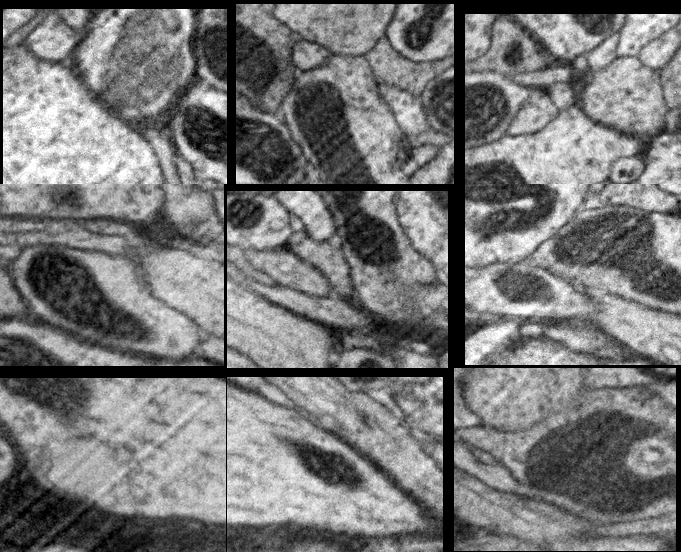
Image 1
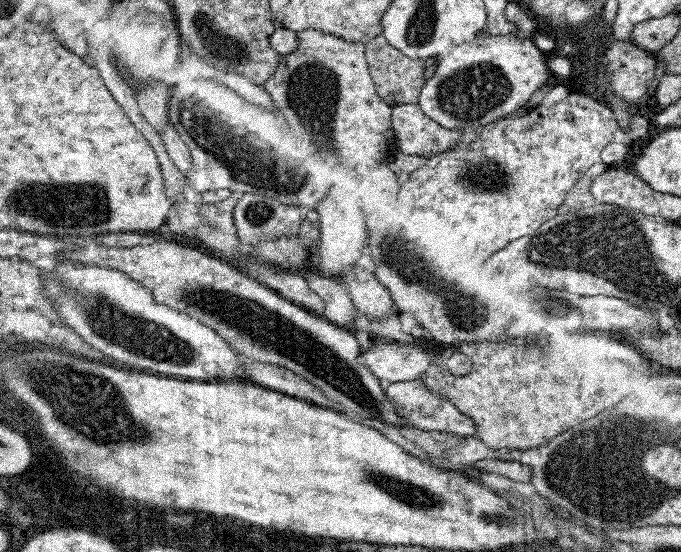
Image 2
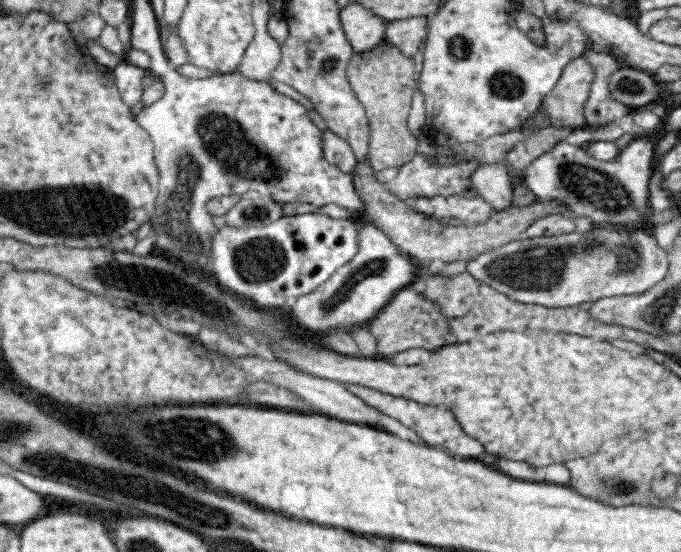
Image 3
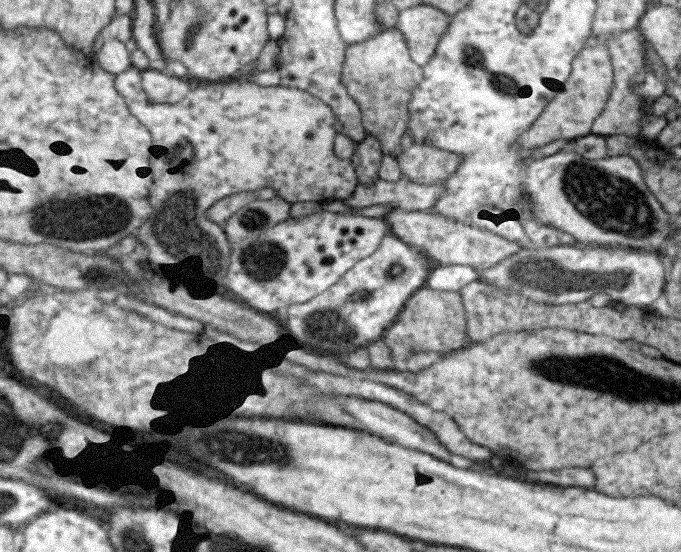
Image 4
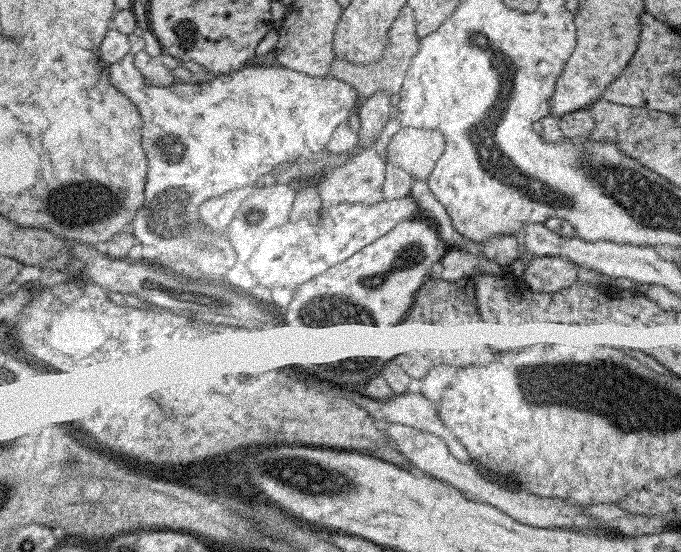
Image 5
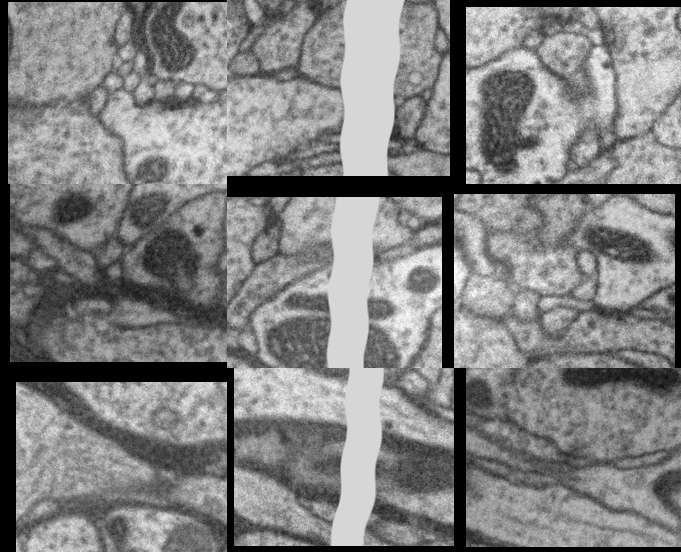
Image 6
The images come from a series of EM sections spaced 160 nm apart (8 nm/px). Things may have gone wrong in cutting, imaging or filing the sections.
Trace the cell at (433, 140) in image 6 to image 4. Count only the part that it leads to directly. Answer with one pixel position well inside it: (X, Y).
(487, 84)

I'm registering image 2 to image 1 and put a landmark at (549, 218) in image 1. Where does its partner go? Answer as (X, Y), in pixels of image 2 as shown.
(533, 219)

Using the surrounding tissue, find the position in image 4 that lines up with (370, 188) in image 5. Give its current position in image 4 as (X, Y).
(372, 204)

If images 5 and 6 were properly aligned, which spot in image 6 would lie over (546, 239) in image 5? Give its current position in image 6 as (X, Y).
(564, 269)

